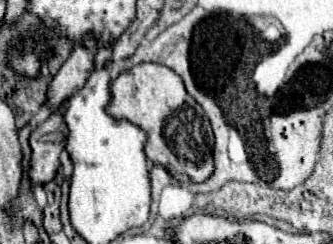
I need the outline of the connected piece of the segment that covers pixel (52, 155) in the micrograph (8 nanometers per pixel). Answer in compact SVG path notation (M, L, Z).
M64 105L54 111L38 129L32 131L30 135L30 147L32 147L32 157L30 157L30 169L28 177L32 187L36 185L46 185L54 179L60 161L58 155L64 149L64 121L62 121L62 111Z

